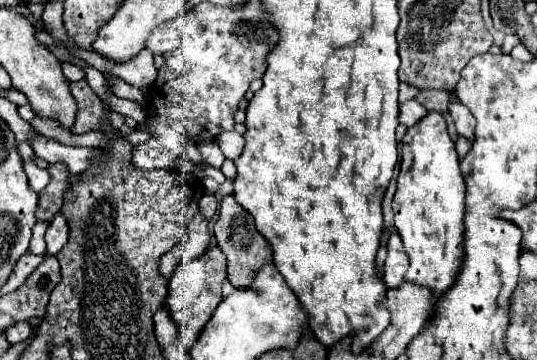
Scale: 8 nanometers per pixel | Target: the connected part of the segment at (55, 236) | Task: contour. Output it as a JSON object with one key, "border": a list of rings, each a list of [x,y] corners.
{"border":[[[56,216],[46,232],[46,244],[48,244],[48,252],[50,254],[58,254],[62,250],[62,246],[68,240],[68,224],[62,216]]]}

